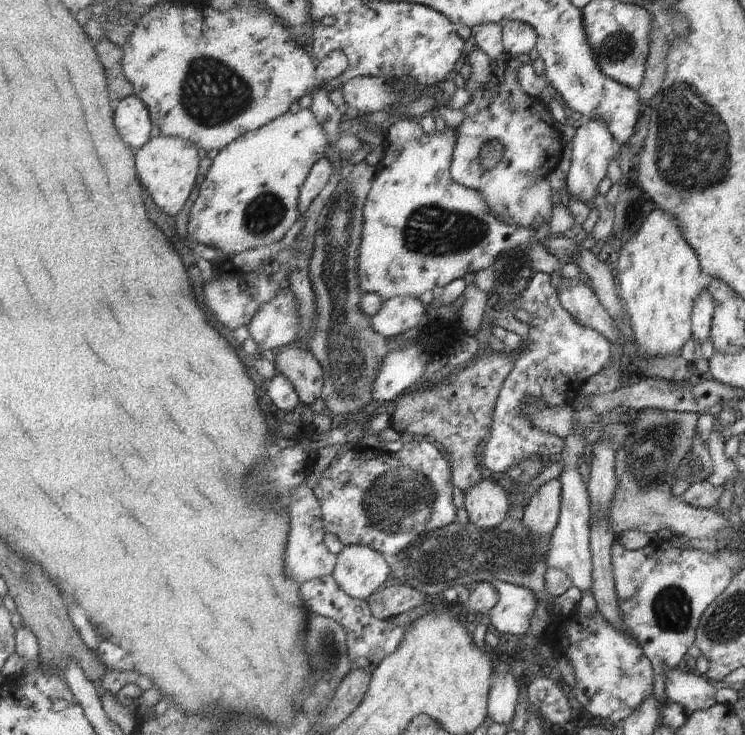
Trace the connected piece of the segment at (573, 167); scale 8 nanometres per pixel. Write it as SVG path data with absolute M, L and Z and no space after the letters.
M590 119L589 122L583 122L576 128L571 142L570 165L566 178L569 199L580 200L586 206L588 200L595 196L597 184L605 176L605 168L608 168L609 160L615 159L613 146L617 148L607 124L601 121Z

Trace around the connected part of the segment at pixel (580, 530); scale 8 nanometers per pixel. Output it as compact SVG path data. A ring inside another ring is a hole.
M582 432L569 433L564 439L564 451L556 457L562 465L559 480L562 482L562 511L557 528L552 532L550 551L547 557L549 567L564 570L570 578L570 583L579 592L587 592L592 586L591 548L588 546L591 499L588 497L588 486L581 480L577 471L577 462L581 455L586 455L587 442Z

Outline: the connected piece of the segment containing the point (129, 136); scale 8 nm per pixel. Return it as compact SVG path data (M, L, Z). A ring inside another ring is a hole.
M136 94L118 101L117 130L135 150L142 149L155 135L152 114Z

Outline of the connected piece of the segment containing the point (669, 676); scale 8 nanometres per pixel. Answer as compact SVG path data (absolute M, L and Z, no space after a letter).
M667 669L662 683L665 698L682 706L687 714L709 708L716 702L713 686L692 670Z

